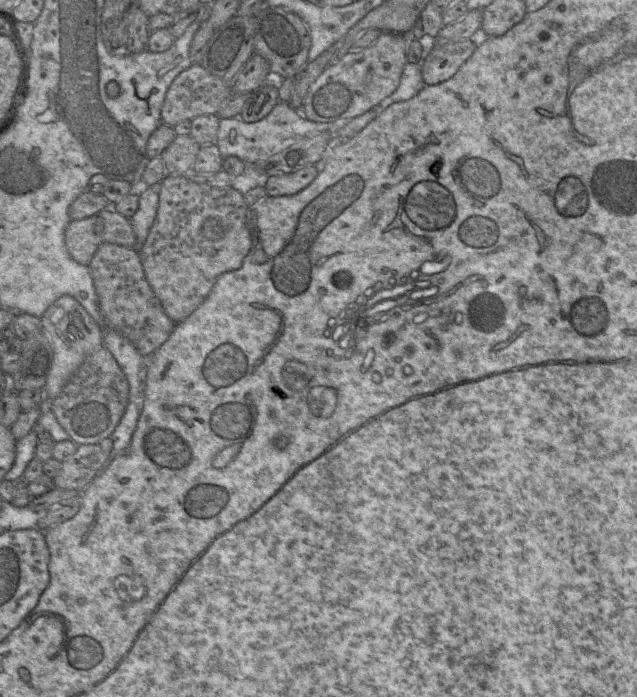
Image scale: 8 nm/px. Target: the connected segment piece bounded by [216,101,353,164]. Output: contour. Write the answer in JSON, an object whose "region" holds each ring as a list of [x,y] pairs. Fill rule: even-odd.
{"region":[[[279,101],[266,117],[257,122],[247,123],[238,117],[220,118],[216,144],[223,158],[236,156],[245,164],[254,164],[280,153],[306,137],[313,137],[322,132],[334,134],[352,119],[343,118],[333,122],[313,122],[304,117],[301,111],[292,108],[289,103]]]}

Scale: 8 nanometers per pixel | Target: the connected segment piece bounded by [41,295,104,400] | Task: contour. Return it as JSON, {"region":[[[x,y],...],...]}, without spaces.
{"region":[[[72,296],[58,298],[41,317],[41,328],[49,338],[53,350],[52,364],[44,387],[50,400],[56,398],[65,384],[85,359],[103,346],[103,328],[89,315]]]}

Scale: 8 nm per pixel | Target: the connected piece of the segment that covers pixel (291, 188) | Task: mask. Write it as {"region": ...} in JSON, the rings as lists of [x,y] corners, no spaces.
{"region":[[[306,166],[289,174],[269,176],[264,188],[269,196],[294,195],[306,188],[318,174],[315,166]]]}

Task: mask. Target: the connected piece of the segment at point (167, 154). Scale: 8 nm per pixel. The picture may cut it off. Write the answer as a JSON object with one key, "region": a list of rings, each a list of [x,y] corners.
{"region":[[[176,135],[172,143],[160,155],[166,174],[185,175],[193,171],[200,147],[191,135]]]}

